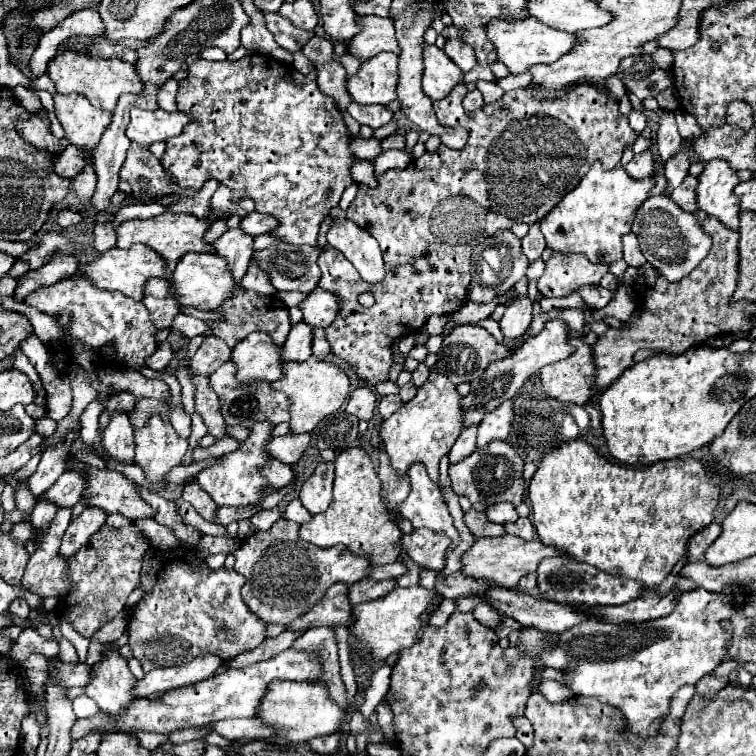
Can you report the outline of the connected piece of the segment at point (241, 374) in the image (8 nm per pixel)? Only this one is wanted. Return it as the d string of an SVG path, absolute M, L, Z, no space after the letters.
M250 333L238 341L232 349L232 361L236 365L236 379L244 383L270 383L282 377L280 347L276 347L266 333Z

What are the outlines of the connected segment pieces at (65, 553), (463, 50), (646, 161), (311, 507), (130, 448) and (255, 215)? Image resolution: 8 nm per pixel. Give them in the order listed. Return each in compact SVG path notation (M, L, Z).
M84 509L84 513L78 519L70 521L70 527L66 529L60 545L60 557L68 559L72 557L80 547L88 543L92 533L96 533L104 525L104 511L102 509Z
M446 39L444 53L462 69L462 73L468 73L476 67L476 55L472 53L470 45L464 45L462 39Z
M644 151L644 153L640 153L640 155L634 155L634 159L624 167L626 171L628 171L628 175L632 177L632 179L646 179L646 177L650 177L652 173L654 173L654 169L652 169L652 153L648 153L648 151Z
M320 461L316 471L302 483L298 497L312 515L328 509L332 501L332 481L334 481L334 463Z
M116 413L102 437L102 447L108 459L132 465L134 463L134 431L126 413Z
M252 211L244 217L244 221L240 221L240 229L252 237L256 235L262 235L262 233L268 233L272 231L274 227L278 225L278 221L270 215L264 215L264 213L258 213L258 211Z

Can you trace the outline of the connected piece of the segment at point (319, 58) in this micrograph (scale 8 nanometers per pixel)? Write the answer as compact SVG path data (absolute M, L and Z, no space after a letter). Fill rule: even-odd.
M314 35L312 41L308 41L308 45L304 45L302 53L318 71L320 89L326 95L330 95L338 103L340 109L346 109L348 103L352 101L352 97L346 91L346 79L344 79L346 71L344 71L342 63L334 59L334 47L332 47L330 39Z

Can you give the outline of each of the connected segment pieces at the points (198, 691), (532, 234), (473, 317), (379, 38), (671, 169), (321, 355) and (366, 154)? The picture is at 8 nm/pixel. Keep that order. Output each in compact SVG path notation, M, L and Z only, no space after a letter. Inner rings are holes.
M286 649L284 653L254 663L244 669L228 669L216 677L210 677L206 681L200 681L192 687L174 689L164 693L160 699L134 699L128 703L120 717L112 717L110 713L98 711L92 717L76 719L72 727L72 741L78 741L84 737L84 733L92 733L92 729L100 729L100 733L172 733L186 727L204 727L210 723L216 723L220 719L234 719L234 717L254 717L260 699L266 693L266 685L272 679L290 679L290 681L316 681L320 677L320 663L316 657L310 657L306 653L298 653L294 649Z
M538 223L532 225L528 235L522 239L522 249L524 249L524 255L528 257L528 261L536 261L542 255L542 251L546 249L546 243L544 243Z
M510 291L508 295L496 299L496 301L488 303L488 305L476 305L474 301L466 301L466 303L462 305L460 311L456 311L454 315L450 315L450 321L454 321L456 325L464 325L464 323L480 323L482 319L488 319L488 317L490 317L490 313L494 311L494 307L496 307L498 303L506 303L510 297L514 297L514 291Z
M366 15L358 17L360 33L346 41L348 53L358 57L360 61L366 61L380 51L392 51L398 53L398 43L394 37L394 23L388 17L376 17Z
M680 151L664 163L664 177L666 177L664 193L666 195L670 195L682 183L682 179L688 175L688 167L690 167L690 151Z
M314 327L312 335L314 335L314 339L312 339L312 355L322 361L322 359L326 359L330 355L330 345L328 345L328 341L324 337L324 329Z
M360 135L351 136L349 148L360 159L374 159L381 153L379 139L364 139Z

